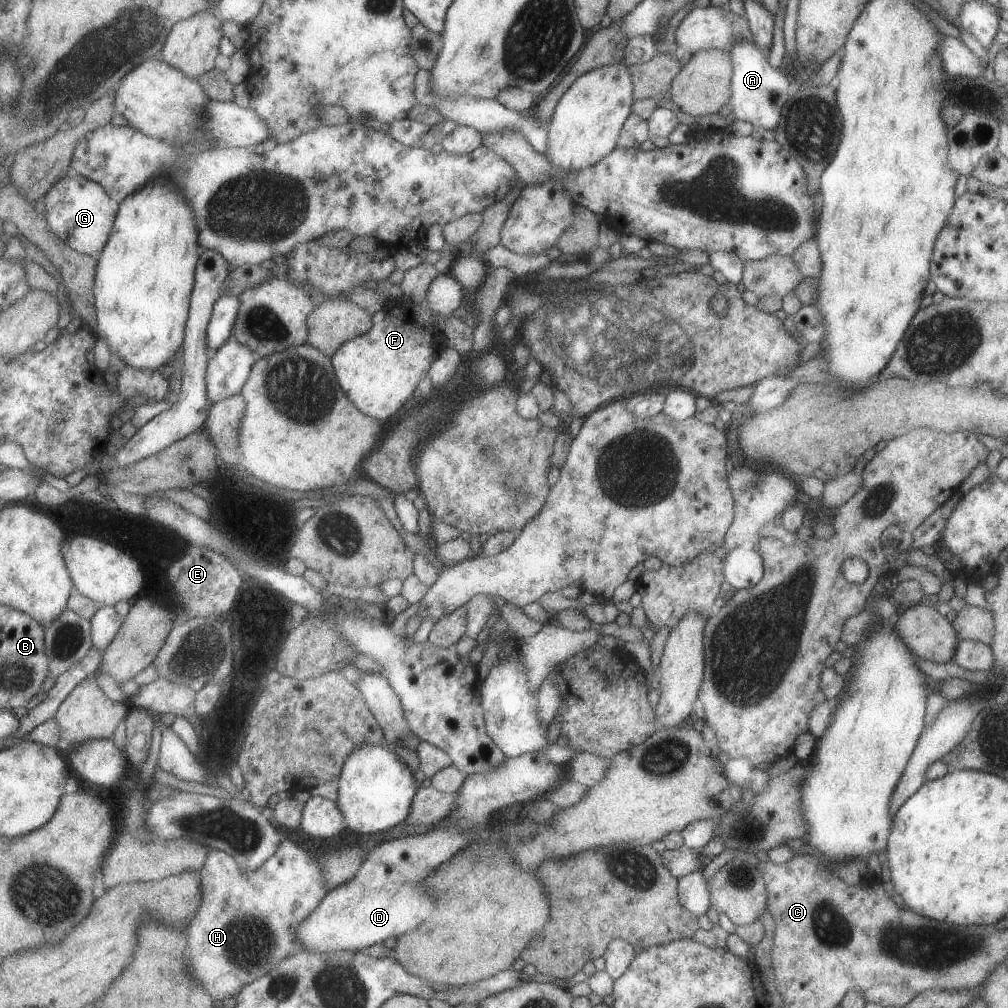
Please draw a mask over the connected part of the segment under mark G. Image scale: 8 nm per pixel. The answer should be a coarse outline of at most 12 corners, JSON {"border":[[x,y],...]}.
{"border":[[82,174],[46,194],[52,231],[101,254],[118,217],[102,184]]}

